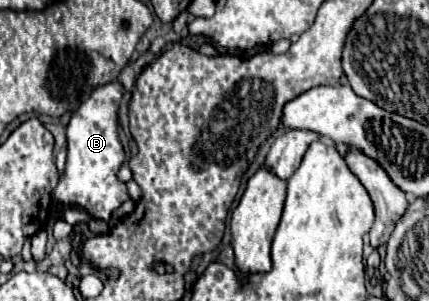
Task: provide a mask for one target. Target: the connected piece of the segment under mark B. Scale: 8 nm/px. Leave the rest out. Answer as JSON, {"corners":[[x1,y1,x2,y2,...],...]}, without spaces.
{"corners":[[119,80,99,86,71,114,71,120,65,128,65,136,67,136,65,176,59,180,53,192,57,202,75,204,83,208,91,218,99,218,105,222,109,222,111,214,119,210,123,202,129,200,127,186,117,176,117,172,125,164,125,150,117,132,123,92,125,90]]}

